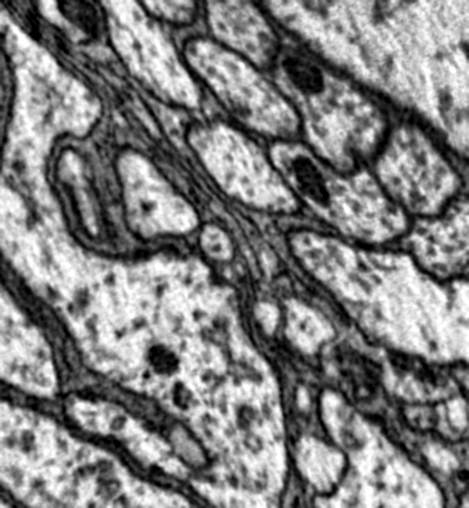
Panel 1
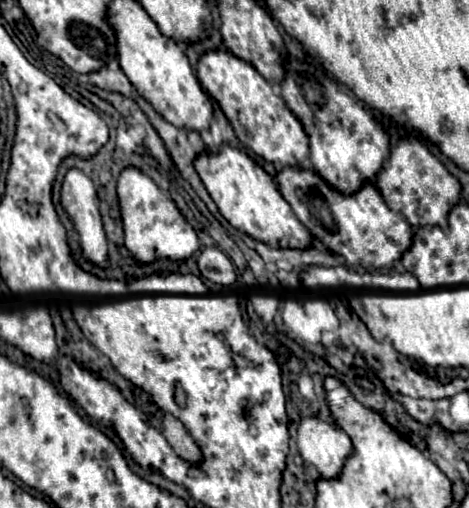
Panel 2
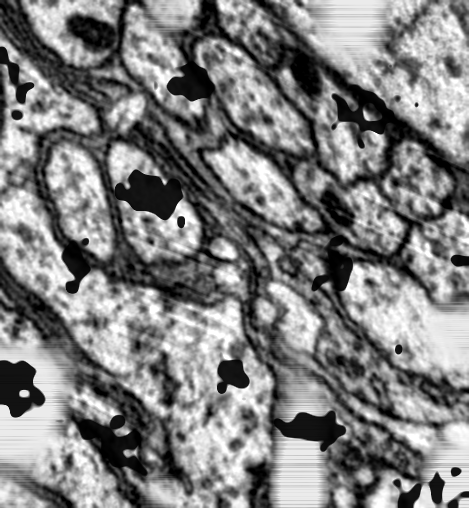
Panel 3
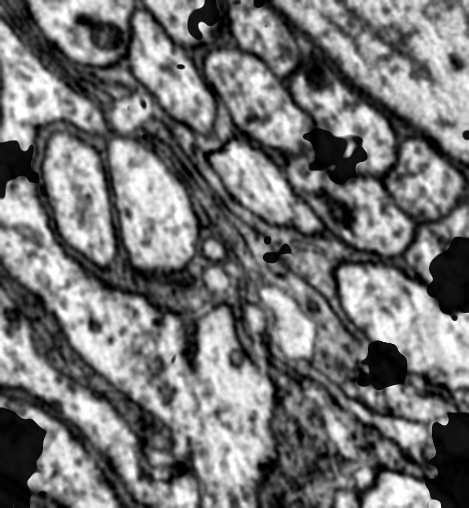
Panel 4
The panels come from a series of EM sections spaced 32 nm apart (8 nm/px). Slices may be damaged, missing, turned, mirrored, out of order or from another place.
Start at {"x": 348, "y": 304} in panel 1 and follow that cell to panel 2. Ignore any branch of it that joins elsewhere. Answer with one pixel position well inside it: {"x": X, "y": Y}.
{"x": 459, "y": 322}

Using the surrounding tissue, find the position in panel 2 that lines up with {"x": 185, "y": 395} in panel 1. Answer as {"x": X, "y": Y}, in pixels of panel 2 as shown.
{"x": 183, "y": 393}

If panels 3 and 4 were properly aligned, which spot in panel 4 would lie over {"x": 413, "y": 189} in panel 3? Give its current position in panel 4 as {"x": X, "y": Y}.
{"x": 419, "y": 185}

